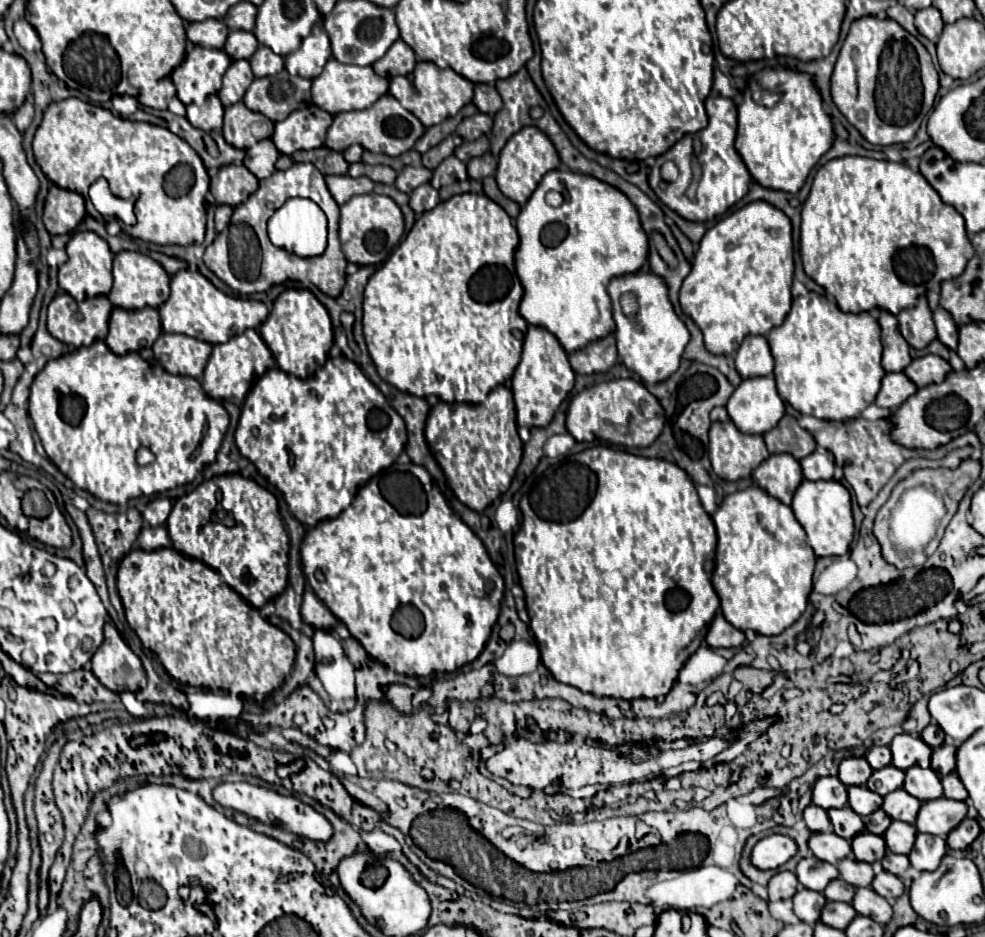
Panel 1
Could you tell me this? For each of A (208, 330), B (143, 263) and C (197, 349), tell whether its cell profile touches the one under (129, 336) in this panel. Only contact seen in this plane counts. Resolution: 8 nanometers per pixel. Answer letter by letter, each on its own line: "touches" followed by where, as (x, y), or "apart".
A: touches (160, 319)
B: touches (136, 308)
C: touches (156, 338)

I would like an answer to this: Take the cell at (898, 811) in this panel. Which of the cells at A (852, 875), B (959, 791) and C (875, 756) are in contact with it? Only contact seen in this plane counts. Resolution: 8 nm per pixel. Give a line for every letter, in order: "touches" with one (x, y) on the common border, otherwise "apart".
A: apart
B: apart
C: apart

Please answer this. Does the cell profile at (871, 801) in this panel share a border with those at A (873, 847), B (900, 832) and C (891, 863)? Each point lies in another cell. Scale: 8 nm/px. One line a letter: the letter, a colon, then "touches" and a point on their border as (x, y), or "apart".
A: apart
B: apart
C: apart

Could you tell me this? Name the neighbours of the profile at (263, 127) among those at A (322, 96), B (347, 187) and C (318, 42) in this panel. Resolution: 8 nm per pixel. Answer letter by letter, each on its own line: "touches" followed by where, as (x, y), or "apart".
A: apart
B: apart
C: apart

